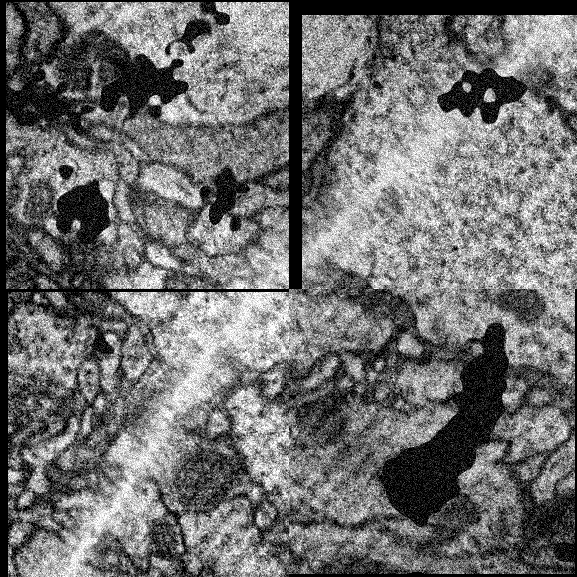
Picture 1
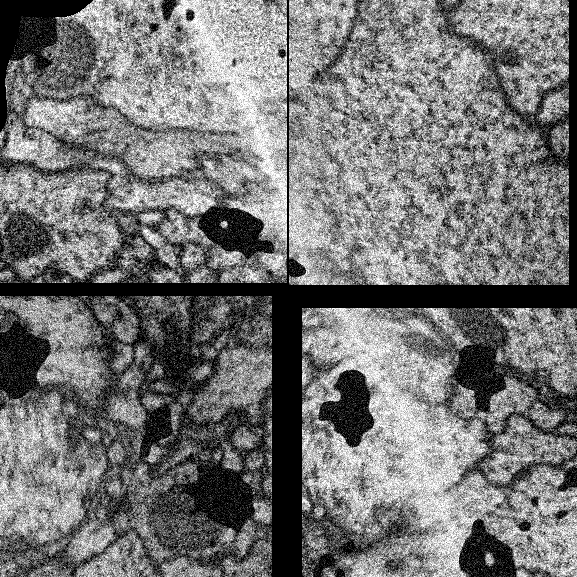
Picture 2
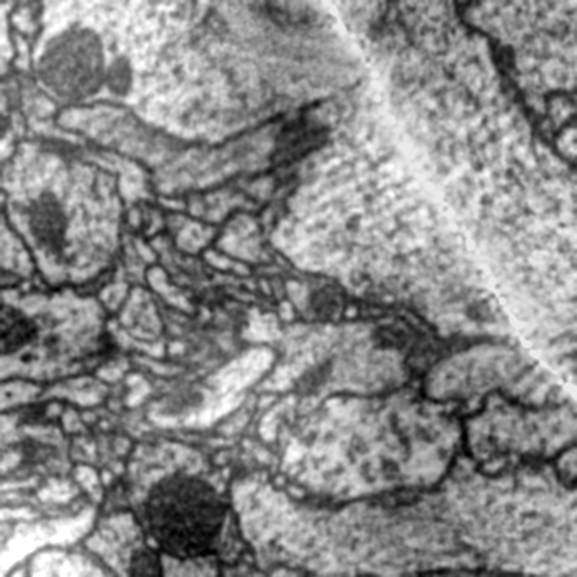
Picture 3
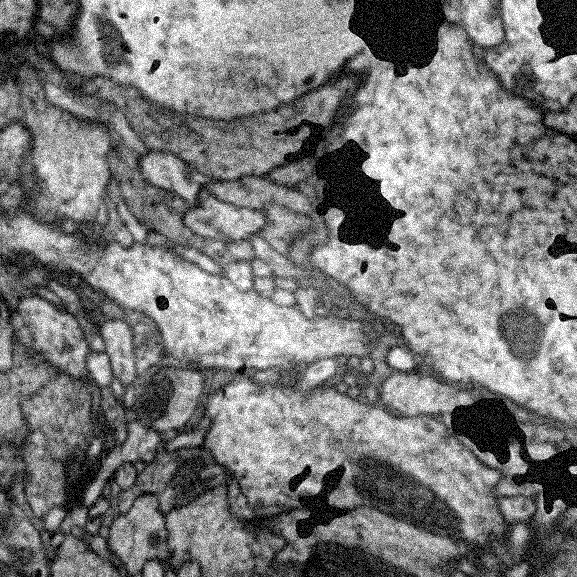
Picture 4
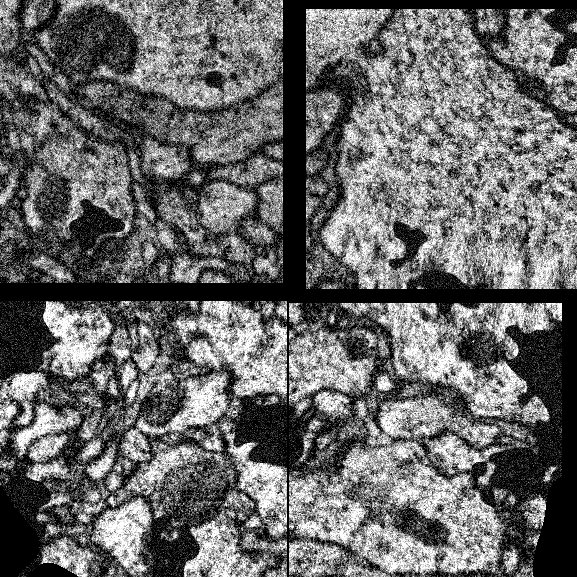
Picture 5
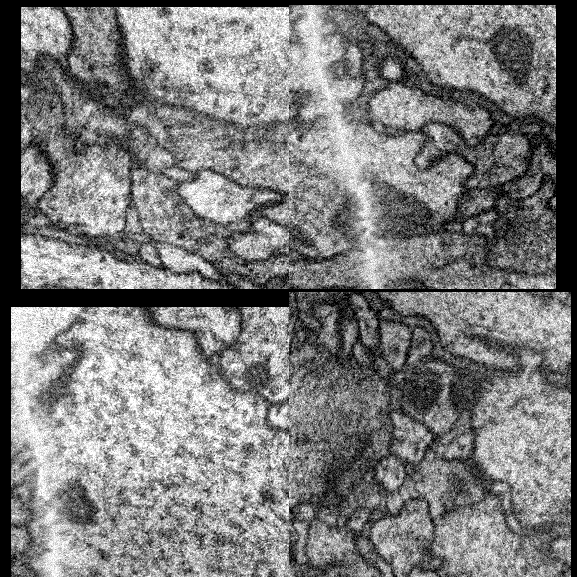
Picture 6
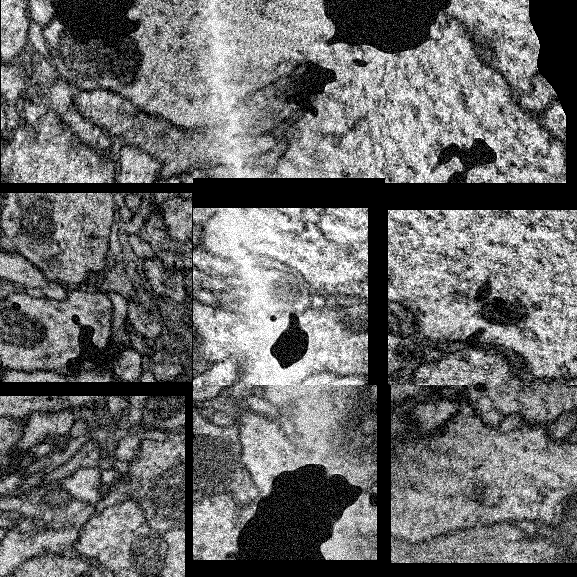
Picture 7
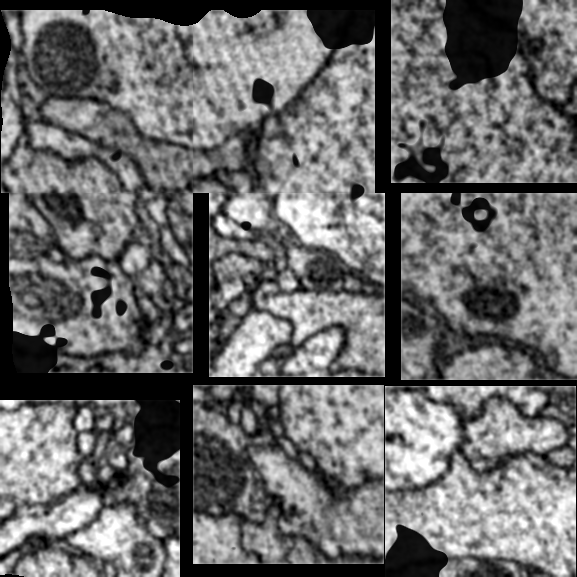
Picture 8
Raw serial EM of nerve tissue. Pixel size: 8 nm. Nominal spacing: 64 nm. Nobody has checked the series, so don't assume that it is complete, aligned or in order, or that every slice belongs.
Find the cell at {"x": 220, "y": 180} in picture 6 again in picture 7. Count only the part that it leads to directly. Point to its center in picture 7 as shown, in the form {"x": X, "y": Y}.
{"x": 135, "y": 170}

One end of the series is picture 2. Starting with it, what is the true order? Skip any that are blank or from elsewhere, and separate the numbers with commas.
2, 8, 3, 7, 5, 1, 4, 6

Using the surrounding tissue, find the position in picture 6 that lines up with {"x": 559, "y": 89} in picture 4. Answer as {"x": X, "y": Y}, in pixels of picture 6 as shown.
{"x": 286, "y": 377}

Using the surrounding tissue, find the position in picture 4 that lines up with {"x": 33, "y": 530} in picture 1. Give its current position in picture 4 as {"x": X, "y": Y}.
{"x": 67, "y": 542}

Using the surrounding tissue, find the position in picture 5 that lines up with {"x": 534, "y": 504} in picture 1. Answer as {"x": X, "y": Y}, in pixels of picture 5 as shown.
{"x": 497, "y": 528}

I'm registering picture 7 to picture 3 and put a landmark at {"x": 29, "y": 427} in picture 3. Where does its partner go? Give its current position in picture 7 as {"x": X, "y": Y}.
{"x": 39, "y": 435}

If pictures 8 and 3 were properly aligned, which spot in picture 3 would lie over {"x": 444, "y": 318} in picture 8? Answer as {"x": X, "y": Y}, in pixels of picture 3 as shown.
{"x": 439, "y": 326}

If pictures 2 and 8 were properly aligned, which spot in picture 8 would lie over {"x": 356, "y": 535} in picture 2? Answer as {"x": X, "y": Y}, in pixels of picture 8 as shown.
{"x": 338, "y": 490}

